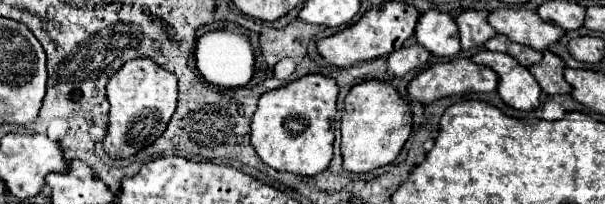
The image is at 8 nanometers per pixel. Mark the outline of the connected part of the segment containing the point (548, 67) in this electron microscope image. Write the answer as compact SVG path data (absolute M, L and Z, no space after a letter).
M551 51L543 53L541 63L529 67L531 75L537 79L541 89L549 95L571 93L571 85L563 79L563 69L565 69L565 63L561 61L561 57L557 57Z

